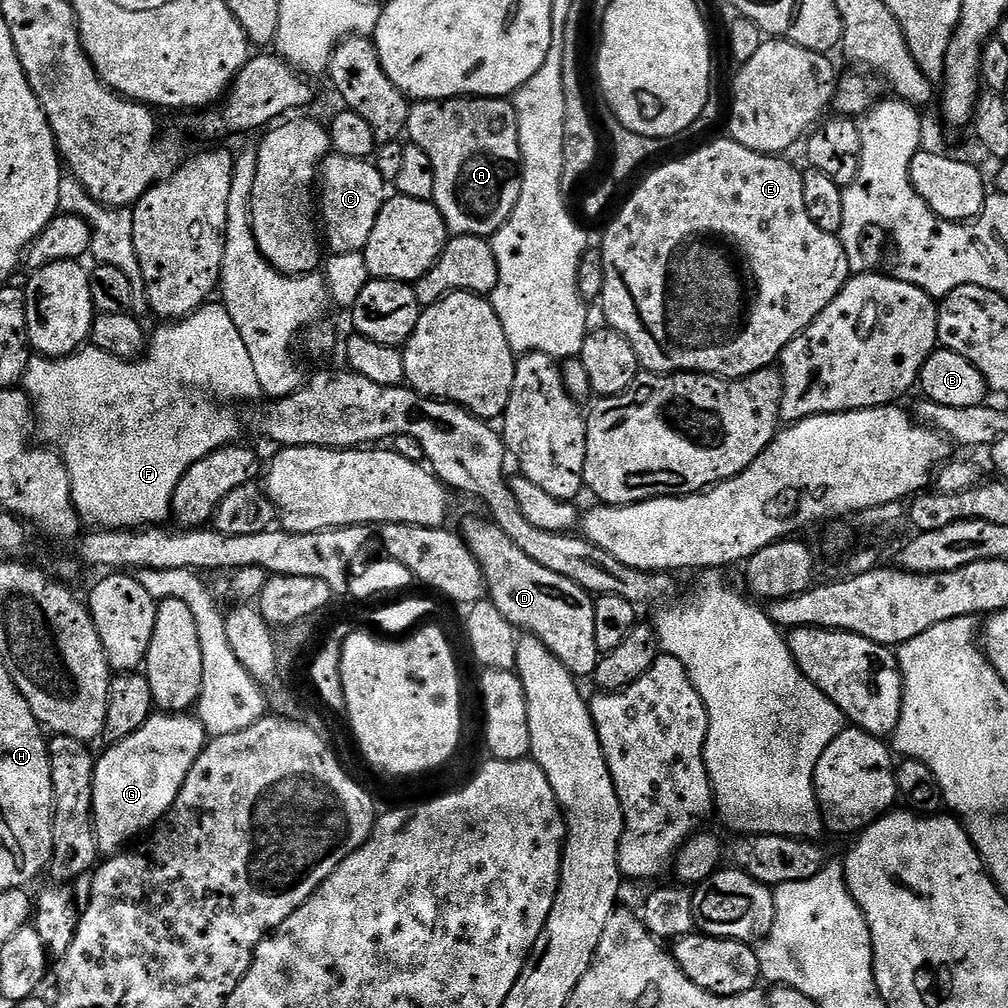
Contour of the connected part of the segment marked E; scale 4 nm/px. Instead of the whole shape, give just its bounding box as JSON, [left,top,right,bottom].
[599,138,850,380]

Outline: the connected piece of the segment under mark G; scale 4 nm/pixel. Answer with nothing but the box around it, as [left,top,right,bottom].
[92,714,205,857]

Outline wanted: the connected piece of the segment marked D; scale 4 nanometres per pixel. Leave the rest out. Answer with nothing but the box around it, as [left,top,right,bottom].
[462,522,602,678]

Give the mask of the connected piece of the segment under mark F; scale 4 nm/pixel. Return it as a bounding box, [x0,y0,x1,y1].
[23,303,261,530]

